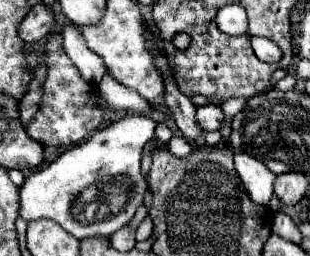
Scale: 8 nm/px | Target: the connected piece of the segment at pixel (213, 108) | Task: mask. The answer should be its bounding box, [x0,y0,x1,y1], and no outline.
[195,105,223,131]

